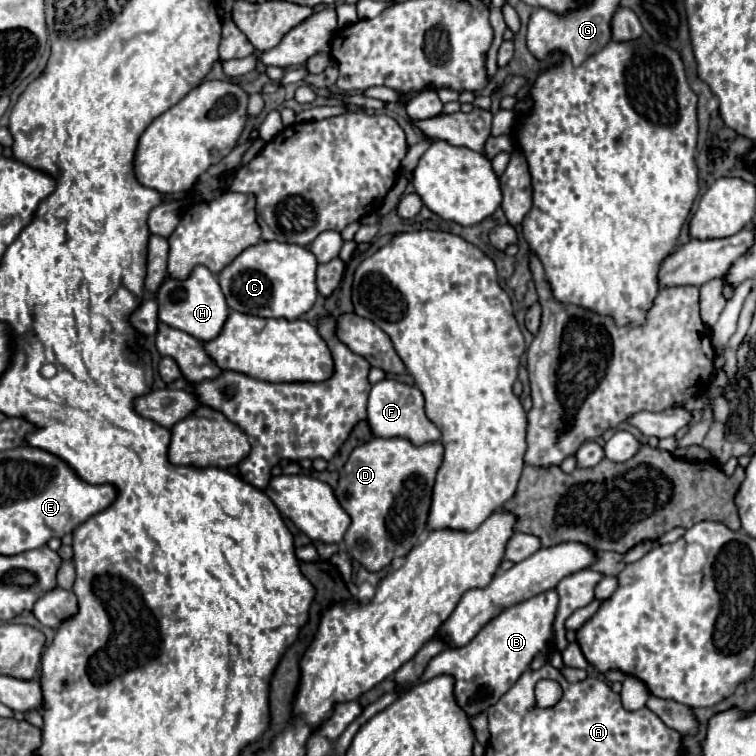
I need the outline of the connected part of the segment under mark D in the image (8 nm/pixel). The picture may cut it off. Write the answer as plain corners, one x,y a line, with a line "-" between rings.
373,438
351,452
347,464
339,474
335,496
341,508
351,518
351,524
343,538
347,552
351,558
361,562
361,566
365,566
369,572
379,572
381,568
389,566
393,558
407,556
411,548
423,538
427,530
427,516
433,498
435,474
443,462
443,453
443,446
437,442
425,446
413,446
405,438

